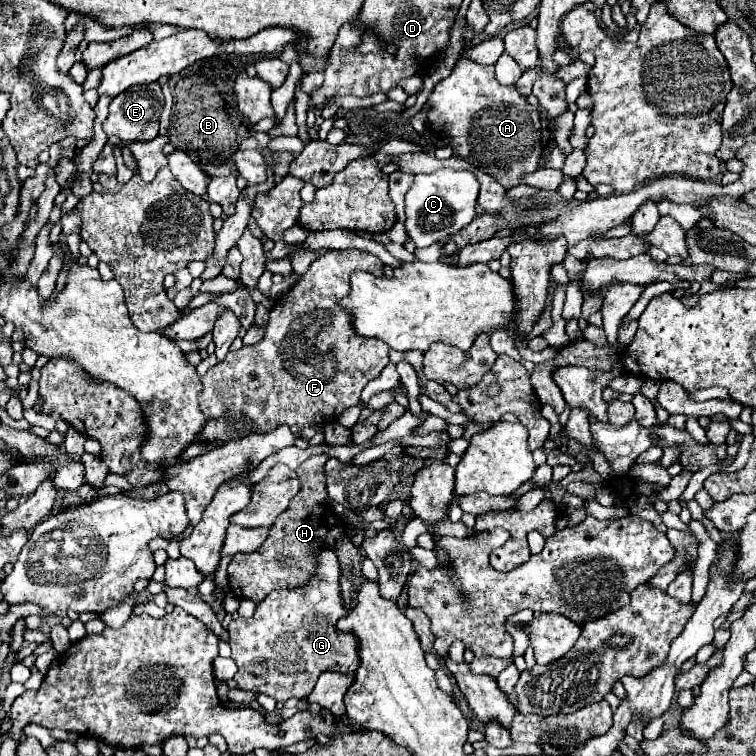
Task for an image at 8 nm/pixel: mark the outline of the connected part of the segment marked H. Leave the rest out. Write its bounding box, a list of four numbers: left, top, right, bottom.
[229,456,365,610]

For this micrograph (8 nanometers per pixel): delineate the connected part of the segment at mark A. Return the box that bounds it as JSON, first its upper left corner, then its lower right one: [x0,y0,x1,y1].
[429,58,543,188]

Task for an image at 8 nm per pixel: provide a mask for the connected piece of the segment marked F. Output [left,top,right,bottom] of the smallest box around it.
[197,250,389,448]

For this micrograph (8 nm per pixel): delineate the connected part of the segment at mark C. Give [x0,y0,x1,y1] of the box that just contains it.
[405,170,479,248]

